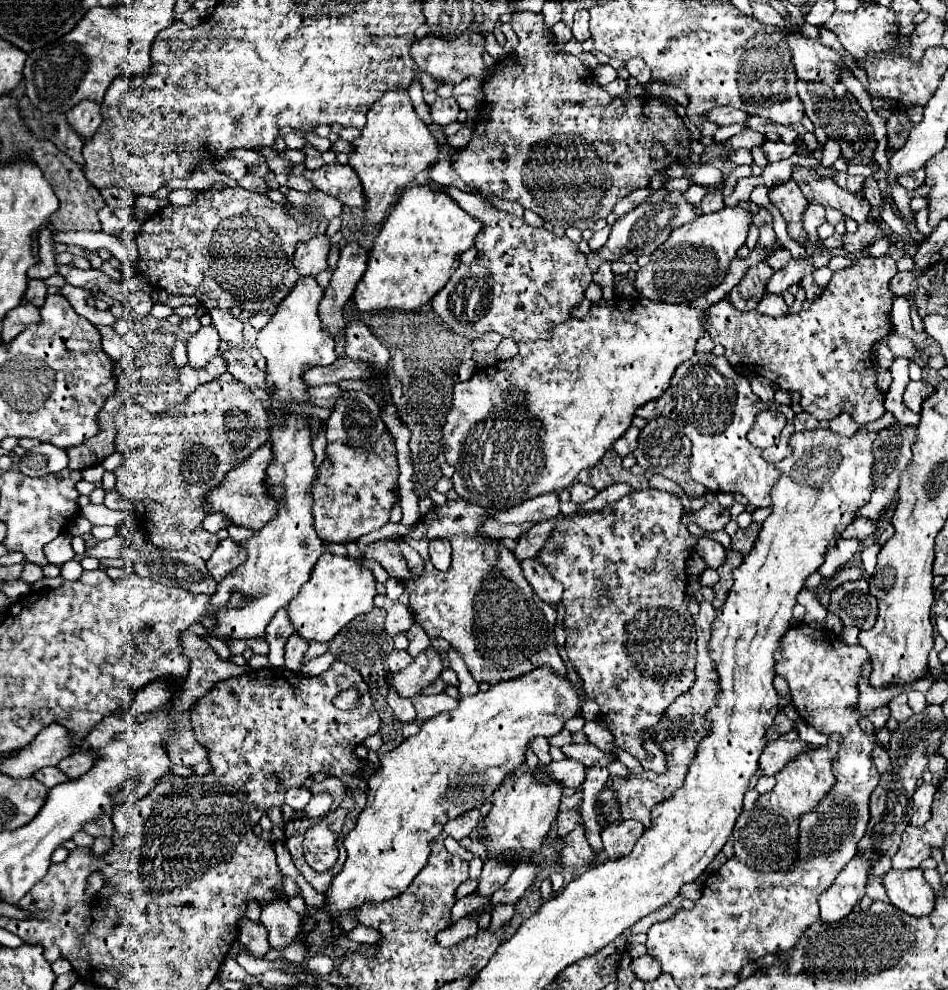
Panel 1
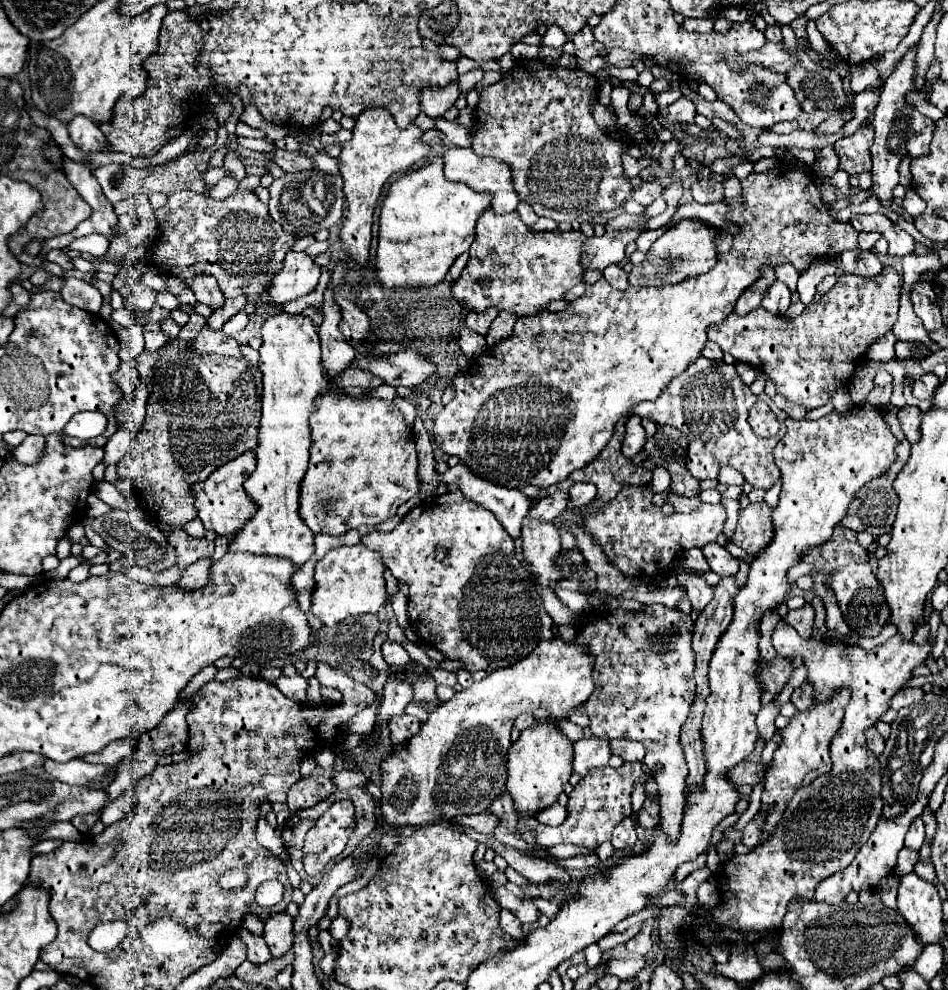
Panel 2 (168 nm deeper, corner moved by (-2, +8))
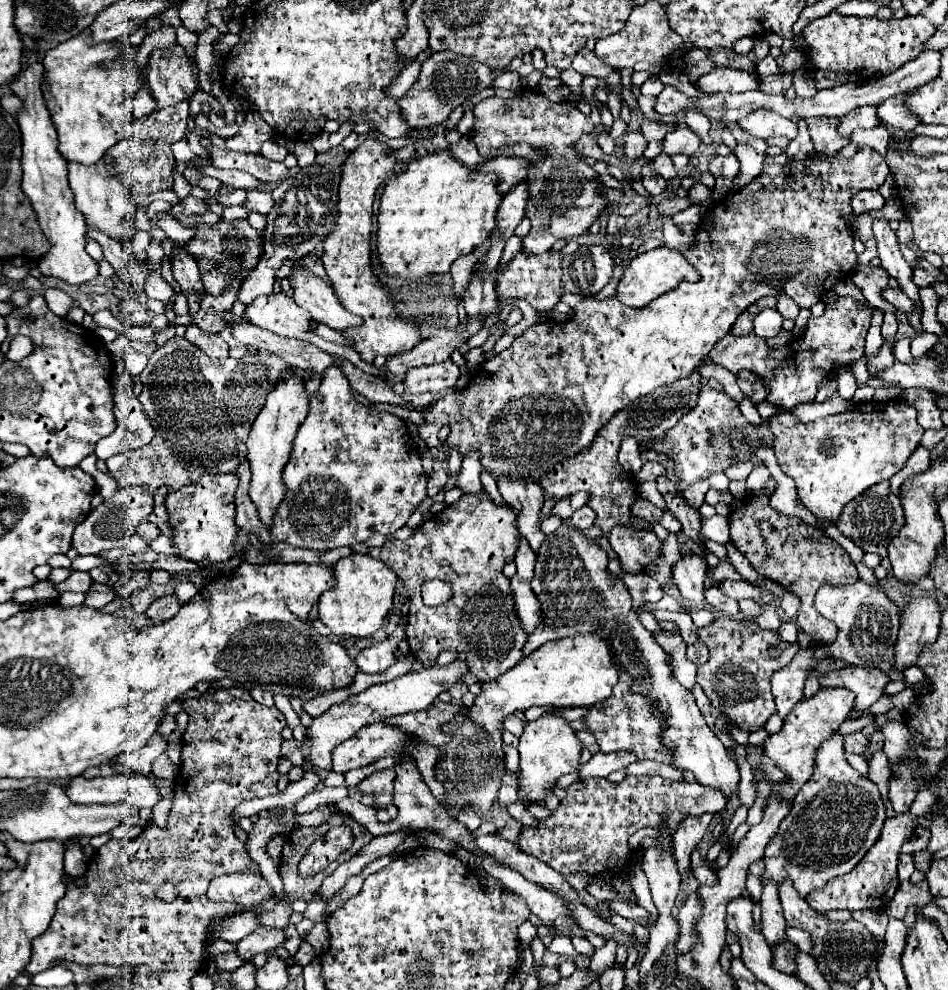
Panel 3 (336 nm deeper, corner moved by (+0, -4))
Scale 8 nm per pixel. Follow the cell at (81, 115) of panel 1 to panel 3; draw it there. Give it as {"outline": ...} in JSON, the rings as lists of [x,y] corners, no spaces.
{"outline":[[[99,160],[93,166],[73,164],[73,162],[69,162],[67,166],[69,166],[69,184],[75,194],[77,210],[85,214],[87,224],[95,224],[101,232],[121,240],[129,248],[129,236],[135,232],[135,228],[131,226],[131,220],[135,216],[135,204],[131,202],[129,192],[125,194],[127,188],[121,188],[121,184],[117,184],[117,180],[113,180],[113,176],[105,172],[103,160]]]}

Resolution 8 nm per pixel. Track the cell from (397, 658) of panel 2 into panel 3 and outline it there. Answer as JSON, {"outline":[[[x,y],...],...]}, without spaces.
{"outline":[[[387,638],[383,642],[377,642],[369,648],[365,648],[359,656],[357,656],[357,668],[361,672],[367,672],[367,674],[375,674],[375,672],[383,672],[387,668],[391,668],[395,662],[397,662],[397,642]]]}

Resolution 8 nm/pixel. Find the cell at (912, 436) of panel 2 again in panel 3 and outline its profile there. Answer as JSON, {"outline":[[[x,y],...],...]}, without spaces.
{"outline":[[[919,444],[917,452],[913,452],[913,456],[905,462],[905,468],[901,468],[901,472],[897,472],[897,476],[893,476],[893,480],[889,480],[891,492],[893,492],[893,494],[899,494],[901,484],[903,484],[911,474],[923,472],[923,470],[929,466],[929,462],[931,462],[931,452]]]}

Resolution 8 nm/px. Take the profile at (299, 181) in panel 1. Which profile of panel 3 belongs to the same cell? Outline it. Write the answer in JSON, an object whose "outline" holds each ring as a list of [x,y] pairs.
{"outline":[[[195,162],[193,166],[199,166],[203,174],[221,180],[225,186],[245,188],[245,190],[249,190],[249,188],[259,188],[259,186],[261,186],[261,180],[253,178],[253,176],[247,174],[247,172],[239,172],[239,170],[221,170],[221,168],[207,166],[207,164],[199,164],[199,162]]]}

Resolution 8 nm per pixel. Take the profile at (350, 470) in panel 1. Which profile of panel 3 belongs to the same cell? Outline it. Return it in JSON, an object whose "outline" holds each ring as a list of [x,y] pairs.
{"outline":[[[333,354],[333,364],[325,370],[321,386],[311,396],[309,414],[293,442],[293,456],[283,470],[287,494],[271,528],[271,538],[277,538],[277,542],[311,550],[333,550],[365,542],[377,532],[391,536],[395,530],[405,526],[407,518],[427,498],[427,474],[421,468],[419,452],[413,452],[407,424],[389,412],[369,410],[357,402],[351,394],[349,380],[343,374],[343,360],[343,356]]]}

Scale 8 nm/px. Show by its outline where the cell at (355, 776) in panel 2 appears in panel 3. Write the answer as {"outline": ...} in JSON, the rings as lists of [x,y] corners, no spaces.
{"outline":[[[381,770],[381,772],[375,772],[371,776],[367,776],[365,780],[361,780],[357,784],[357,790],[361,794],[373,794],[373,792],[393,792],[393,776],[395,772],[393,770]]]}

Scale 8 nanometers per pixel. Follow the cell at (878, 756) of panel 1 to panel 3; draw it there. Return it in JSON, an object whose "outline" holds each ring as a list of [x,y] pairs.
{"outline":[[[853,732],[853,734],[845,736],[845,750],[851,752],[851,754],[863,756],[863,752],[865,752],[865,740],[867,740],[867,736],[863,732]]]}

